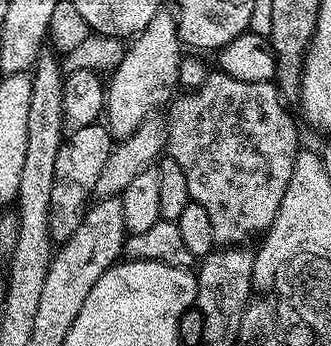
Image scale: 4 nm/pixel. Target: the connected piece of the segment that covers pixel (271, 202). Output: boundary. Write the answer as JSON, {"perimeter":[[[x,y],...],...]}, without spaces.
{"perimeter":[[[211,73],[207,81],[194,91],[185,91],[180,97],[172,100],[168,108],[167,126],[165,128],[165,145],[168,158],[173,159],[183,168],[183,174],[187,177],[187,189],[190,200],[203,205],[203,210],[209,214],[211,230],[215,233],[215,241],[221,247],[236,247],[248,244],[248,239],[256,240],[262,233],[268,231],[279,213],[279,205],[283,205],[283,193],[287,193],[287,185],[291,181],[291,173],[295,169],[295,161],[299,144],[297,144],[297,123],[289,116],[286,100],[282,99],[280,91],[277,90],[276,82],[266,81],[263,83],[252,83],[251,81],[235,81],[235,77],[224,73]]]}

